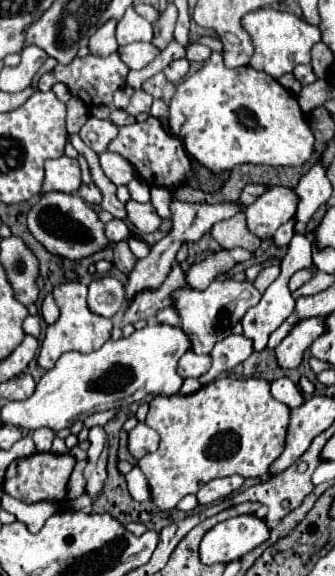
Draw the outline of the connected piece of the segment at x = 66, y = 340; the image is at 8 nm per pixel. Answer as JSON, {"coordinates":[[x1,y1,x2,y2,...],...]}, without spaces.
{"coordinates":[[69,281,69,283,61,283,59,287,53,289,53,297,55,303,61,311,61,317,55,325,47,327,45,339,41,343,41,353,39,353,39,365,43,369,53,369,53,365,57,363,57,357,61,357,61,353,67,351,79,351,79,353,91,353,95,349,99,349,109,337,111,337,111,319,105,319,97,313,93,313,87,305,87,287,79,281]]}

